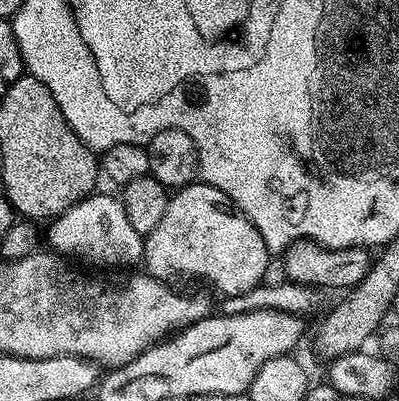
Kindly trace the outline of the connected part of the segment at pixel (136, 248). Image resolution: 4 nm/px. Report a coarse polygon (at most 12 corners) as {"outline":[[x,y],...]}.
{"outline":[[116,195],[53,217],[48,247],[97,268],[140,265],[142,233]]}

